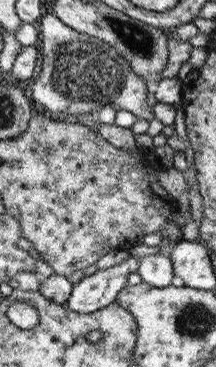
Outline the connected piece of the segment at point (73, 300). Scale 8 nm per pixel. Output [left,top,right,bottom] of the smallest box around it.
[65,255,140,314]

